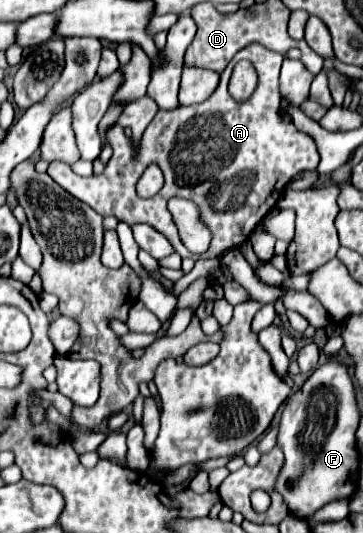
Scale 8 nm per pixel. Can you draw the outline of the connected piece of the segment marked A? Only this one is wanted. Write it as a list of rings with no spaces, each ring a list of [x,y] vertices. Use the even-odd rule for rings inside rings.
[[[257,43],[241,49],[235,59],[221,73],[221,83],[215,93],[197,105],[175,107],[171,111],[157,111],[143,137],[133,143],[125,135],[121,125],[113,125],[107,131],[107,141],[113,145],[113,157],[109,159],[103,175],[79,177],[63,161],[53,161],[47,169],[51,179],[59,183],[67,193],[93,207],[101,217],[117,217],[127,225],[147,223],[163,233],[181,257],[221,257],[225,251],[239,247],[249,239],[255,225],[275,207],[277,199],[289,185],[289,181],[301,171],[315,171],[319,165],[319,153],[315,139],[295,129],[293,123],[285,123],[279,113],[279,69],[283,55],[267,51]],[[249,59],[259,63],[259,87],[245,103],[235,103],[227,91],[231,71],[237,61]],[[157,163],[165,173],[163,189],[151,197],[141,199],[135,193],[135,183],[143,169]],[[169,197],[187,197],[201,209],[209,227],[215,227],[215,241],[203,255],[195,255],[185,249],[177,235],[177,227],[167,211]]]

